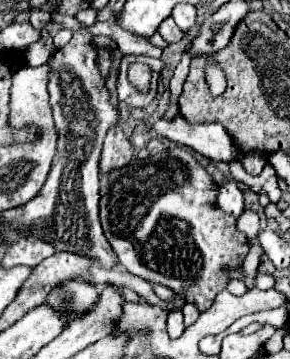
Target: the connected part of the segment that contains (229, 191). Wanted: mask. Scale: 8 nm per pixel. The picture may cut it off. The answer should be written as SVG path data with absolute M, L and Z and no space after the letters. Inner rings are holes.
M226 181L224 185L220 185L220 191L218 191L218 207L228 213L228 215L234 215L236 219L242 215L244 211L244 194L238 189L236 181Z

